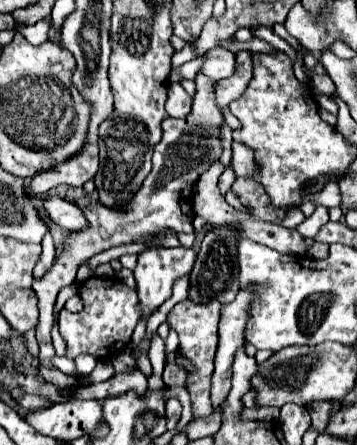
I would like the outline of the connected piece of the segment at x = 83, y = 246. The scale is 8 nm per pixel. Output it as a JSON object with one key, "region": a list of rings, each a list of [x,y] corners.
{"region":[[[201,71],[195,75],[195,97],[191,113],[183,119],[165,117],[163,137],[155,145],[153,153],[153,169],[147,181],[143,181],[143,189],[135,193],[135,201],[131,201],[131,209],[107,209],[105,205],[99,205],[99,201],[93,201],[91,197],[81,197],[75,203],[85,209],[89,227],[85,231],[73,233],[67,241],[67,249],[55,259],[53,269],[39,281],[33,281],[33,289],[39,297],[39,323],[35,327],[37,341],[39,341],[40,374],[49,383],[60,389],[71,388],[77,385],[74,377],[68,376],[51,367],[51,359],[55,357],[55,349],[51,345],[51,327],[53,327],[53,305],[57,299],[57,293],[61,287],[75,281],[75,271],[81,263],[85,263],[89,257],[117,245],[129,245],[133,241],[139,241],[142,237],[158,233],[164,229],[193,231],[193,209],[191,205],[191,187],[199,179],[201,173],[205,173],[213,161],[217,161],[223,153],[221,147],[221,127],[225,123],[225,117],[217,105],[215,99],[215,85],[217,81],[203,75]]]}

